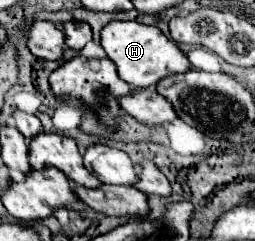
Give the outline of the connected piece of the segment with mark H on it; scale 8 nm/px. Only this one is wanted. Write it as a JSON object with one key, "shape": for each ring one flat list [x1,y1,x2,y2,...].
{"shape":[[108,22,100,32,100,44,108,58,116,64,118,76,132,88,156,86,164,76,180,74,190,70,188,58,180,52,176,42,168,40,156,26,146,26,140,22]]}

